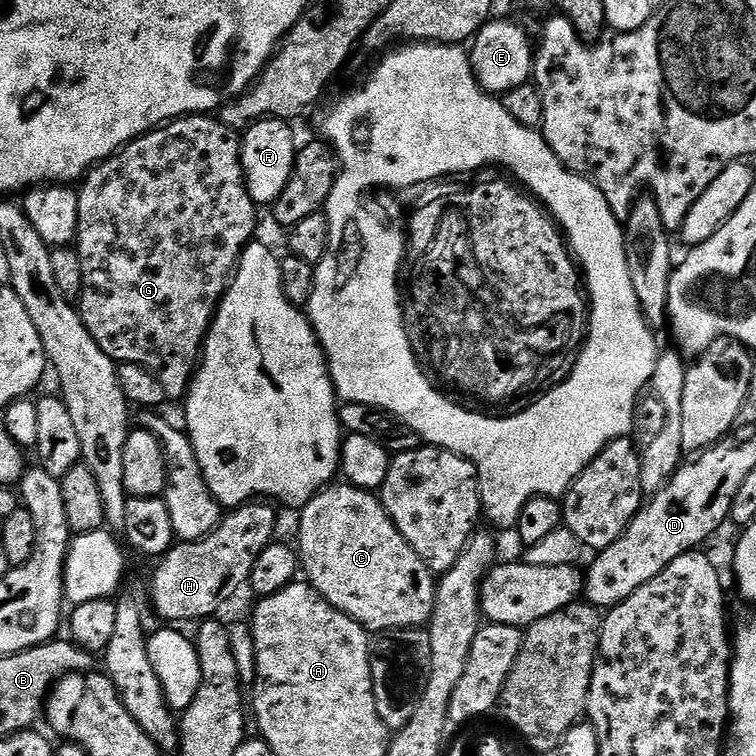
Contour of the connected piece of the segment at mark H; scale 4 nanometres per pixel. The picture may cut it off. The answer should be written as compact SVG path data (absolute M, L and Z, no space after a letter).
M249 502L233 508L221 519L218 527L200 540L173 543L164 553L156 573L152 576L152 604L156 612L164 620L196 620L203 622L215 617L216 612L236 591L247 585L250 574L254 570L254 562L258 562L258 554L273 543L276 532L276 512L268 502Z

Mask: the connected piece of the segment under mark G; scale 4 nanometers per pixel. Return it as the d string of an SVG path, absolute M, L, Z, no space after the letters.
M208 114L199 116L181 116L180 119L171 121L161 127L140 136L125 144L120 151L115 152L110 159L97 164L79 185L78 191L78 234L74 248L80 255L82 266L82 278L84 289L78 301L78 311L84 320L86 330L102 346L104 353L120 364L137 364L146 370L153 372L162 382L162 390L169 401L183 401L186 396L185 389L179 388L183 385L184 364L179 360L183 352L203 353L204 340L212 329L212 320L216 316L216 309L228 291L230 281L233 279L236 265L240 262L240 255L249 244L253 243L256 232L256 212L258 205L252 201L248 193L248 187L244 181L244 167L240 161L241 133L213 118Z

